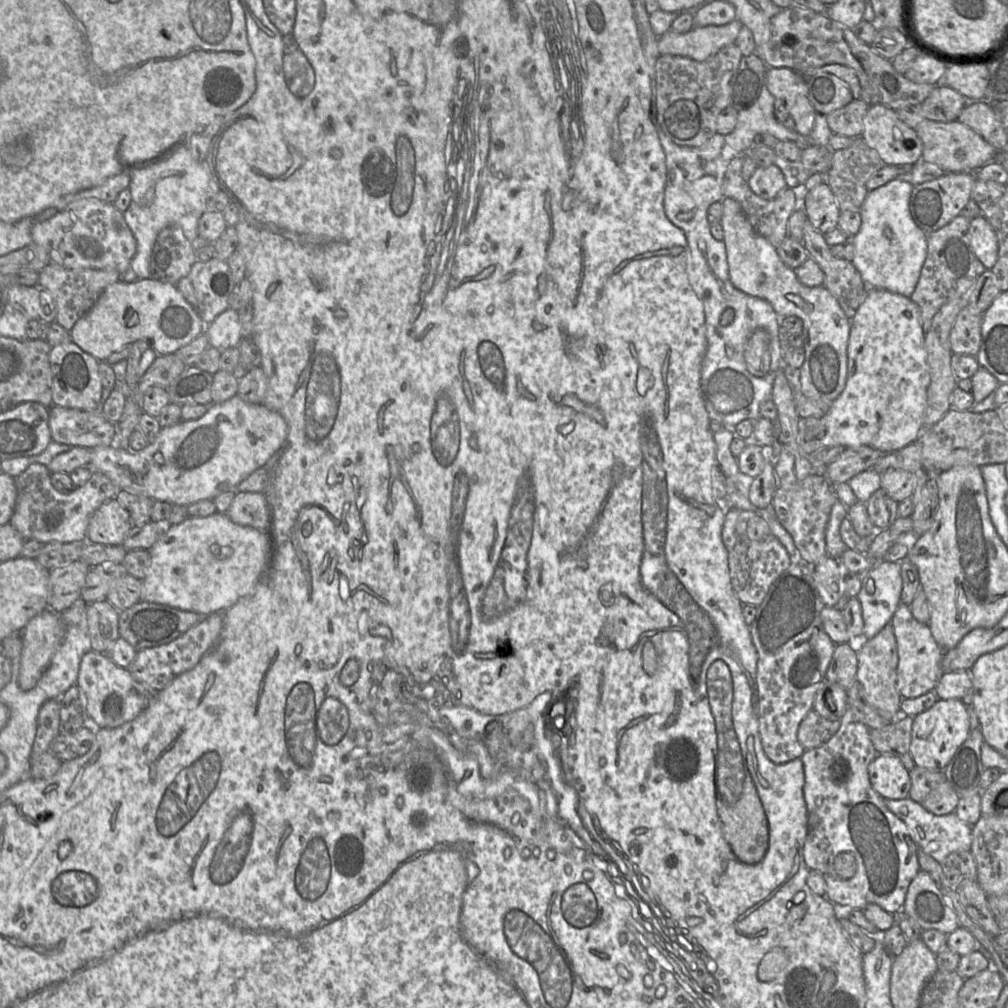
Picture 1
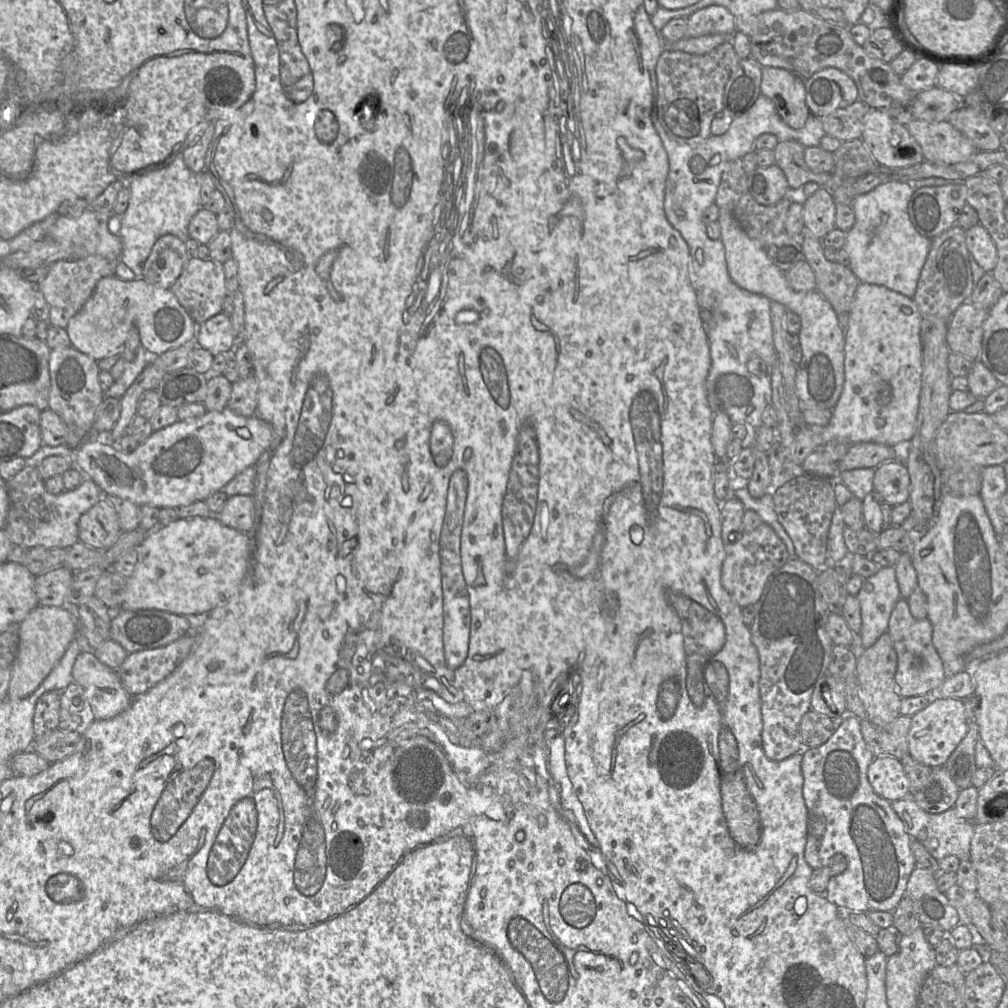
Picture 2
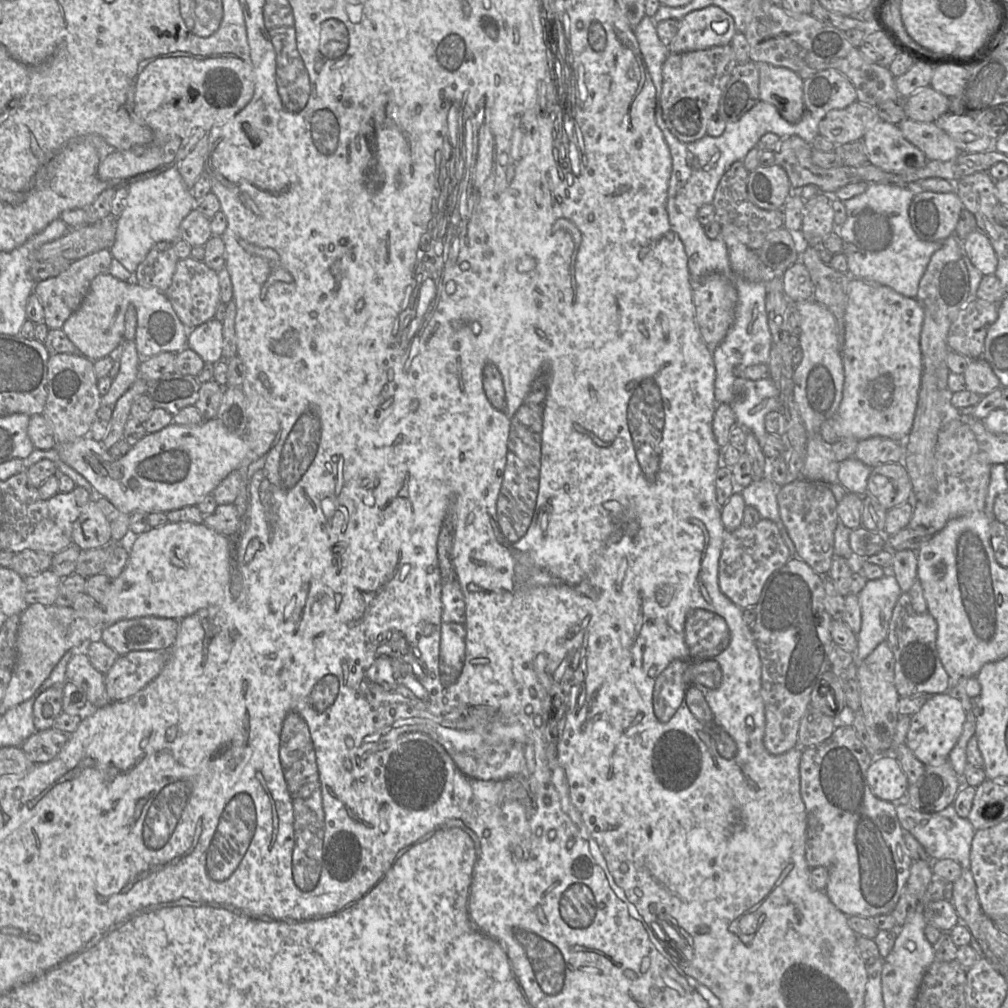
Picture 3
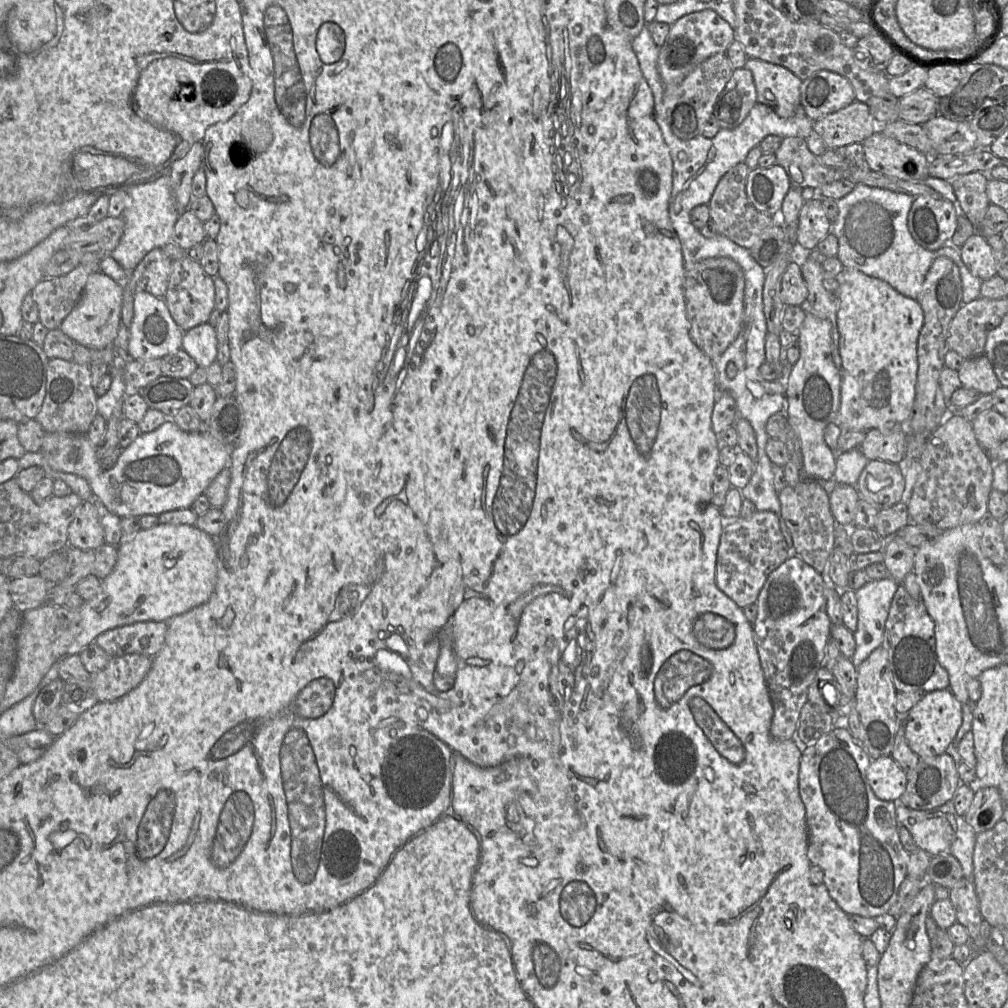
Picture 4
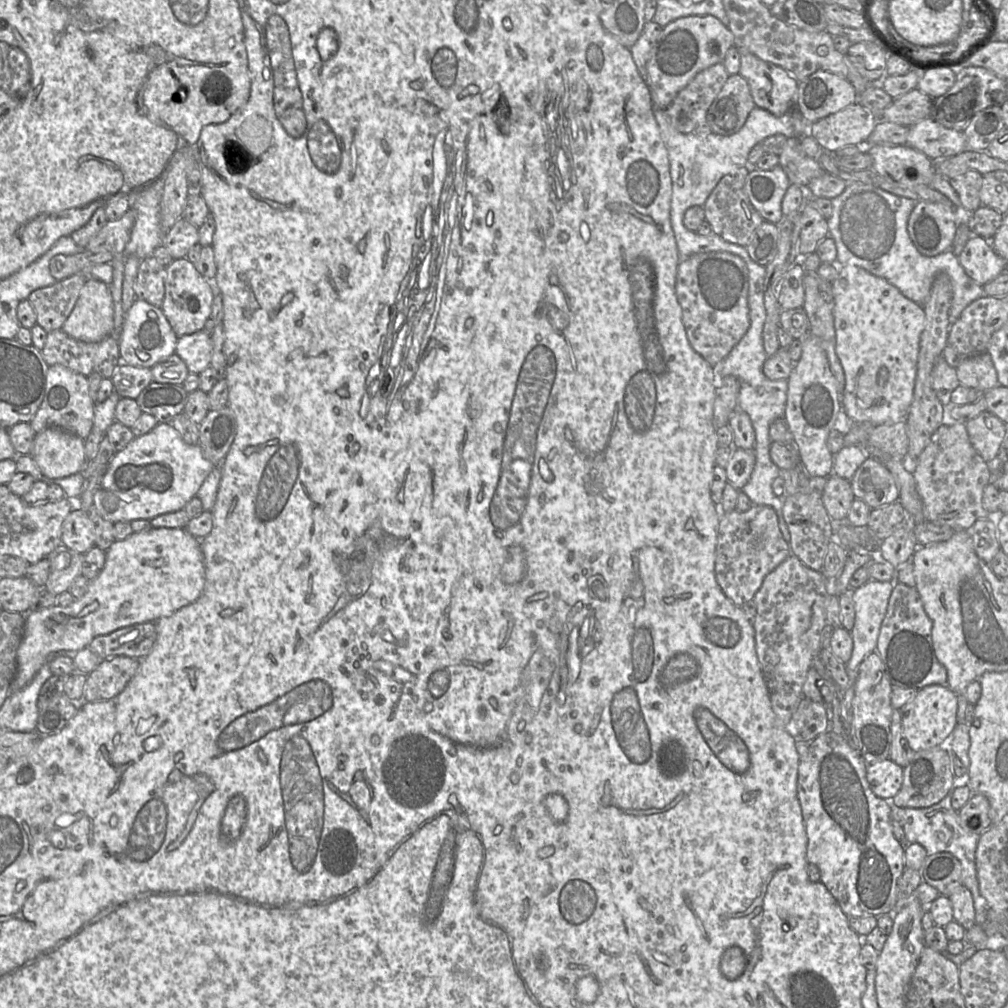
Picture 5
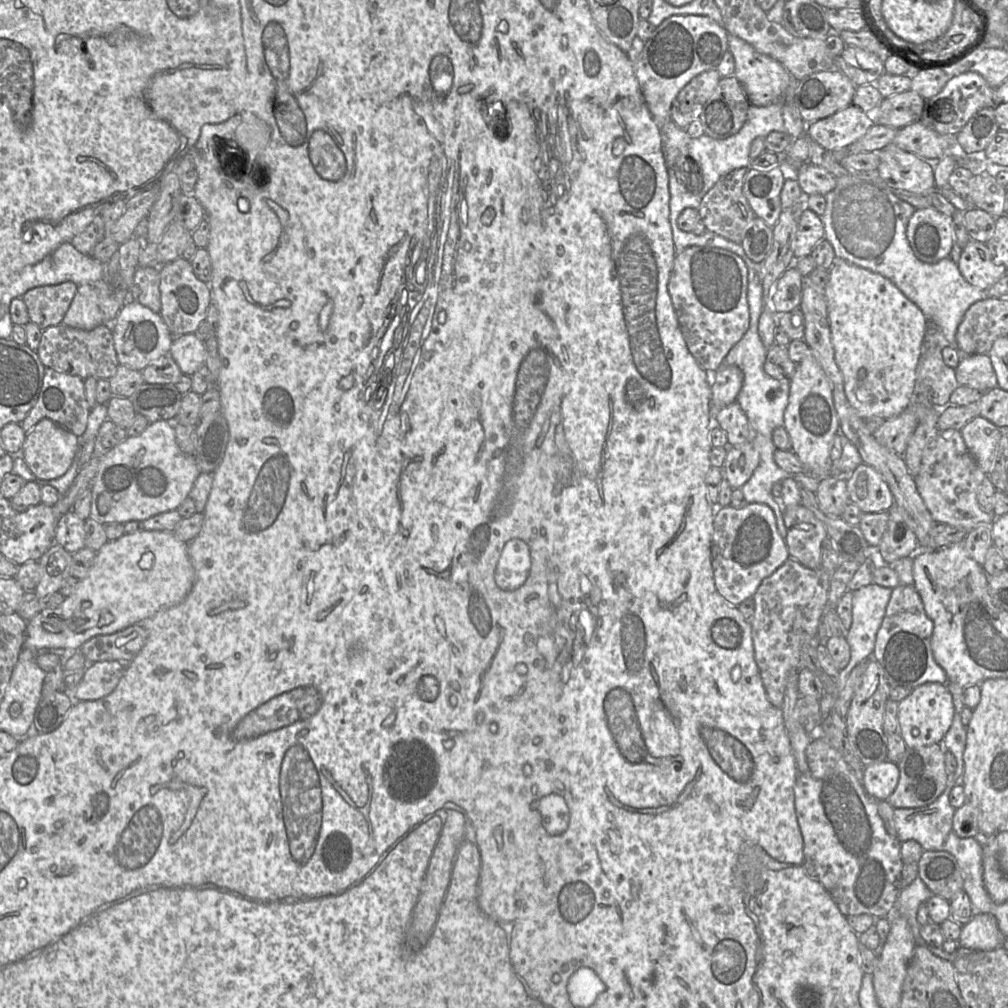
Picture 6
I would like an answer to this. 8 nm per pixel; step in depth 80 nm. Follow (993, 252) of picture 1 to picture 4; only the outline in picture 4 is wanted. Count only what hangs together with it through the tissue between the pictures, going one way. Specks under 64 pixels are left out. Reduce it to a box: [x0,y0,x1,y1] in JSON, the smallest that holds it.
[959,233,997,281]

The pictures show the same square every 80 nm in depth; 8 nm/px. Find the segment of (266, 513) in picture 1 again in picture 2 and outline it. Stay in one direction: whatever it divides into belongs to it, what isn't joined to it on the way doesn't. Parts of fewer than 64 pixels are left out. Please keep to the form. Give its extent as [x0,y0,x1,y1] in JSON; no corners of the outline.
[213,495,258,534]

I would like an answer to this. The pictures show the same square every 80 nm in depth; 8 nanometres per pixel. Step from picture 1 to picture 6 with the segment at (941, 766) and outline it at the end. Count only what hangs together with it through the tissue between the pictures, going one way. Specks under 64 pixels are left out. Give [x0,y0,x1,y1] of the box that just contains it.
[898,682,955,748]

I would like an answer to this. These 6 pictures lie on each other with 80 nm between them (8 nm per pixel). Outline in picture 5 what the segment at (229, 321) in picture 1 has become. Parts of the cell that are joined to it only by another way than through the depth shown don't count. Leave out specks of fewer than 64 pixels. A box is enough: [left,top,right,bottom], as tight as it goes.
[175,329,212,374]

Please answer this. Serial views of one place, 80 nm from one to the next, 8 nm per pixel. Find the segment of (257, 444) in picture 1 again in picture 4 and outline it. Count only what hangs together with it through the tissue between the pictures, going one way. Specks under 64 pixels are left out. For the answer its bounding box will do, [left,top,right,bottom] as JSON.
[40,419,234,518]

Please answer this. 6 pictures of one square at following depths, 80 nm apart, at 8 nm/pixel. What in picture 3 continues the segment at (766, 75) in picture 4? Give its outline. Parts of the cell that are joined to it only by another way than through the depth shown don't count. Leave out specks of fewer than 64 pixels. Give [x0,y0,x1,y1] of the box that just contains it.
[755,62,805,123]

